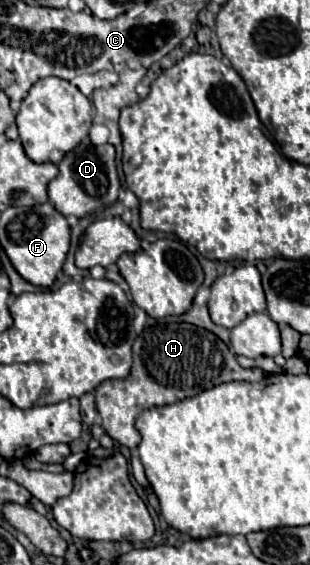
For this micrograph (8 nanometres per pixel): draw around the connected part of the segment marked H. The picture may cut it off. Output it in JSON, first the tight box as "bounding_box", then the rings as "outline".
{"bounding_box":[96,322,264,450],"outline":[[[154,322],[144,328],[144,334],[134,342],[132,372],[124,380],[104,380],[96,390],[96,410],[102,416],[102,428],[112,440],[134,450],[140,442],[140,434],[134,428],[136,416],[152,406],[166,406],[188,396],[196,396],[208,388],[224,382],[244,380],[258,382],[264,378],[260,368],[242,368],[228,346],[212,332],[194,324]]]}

